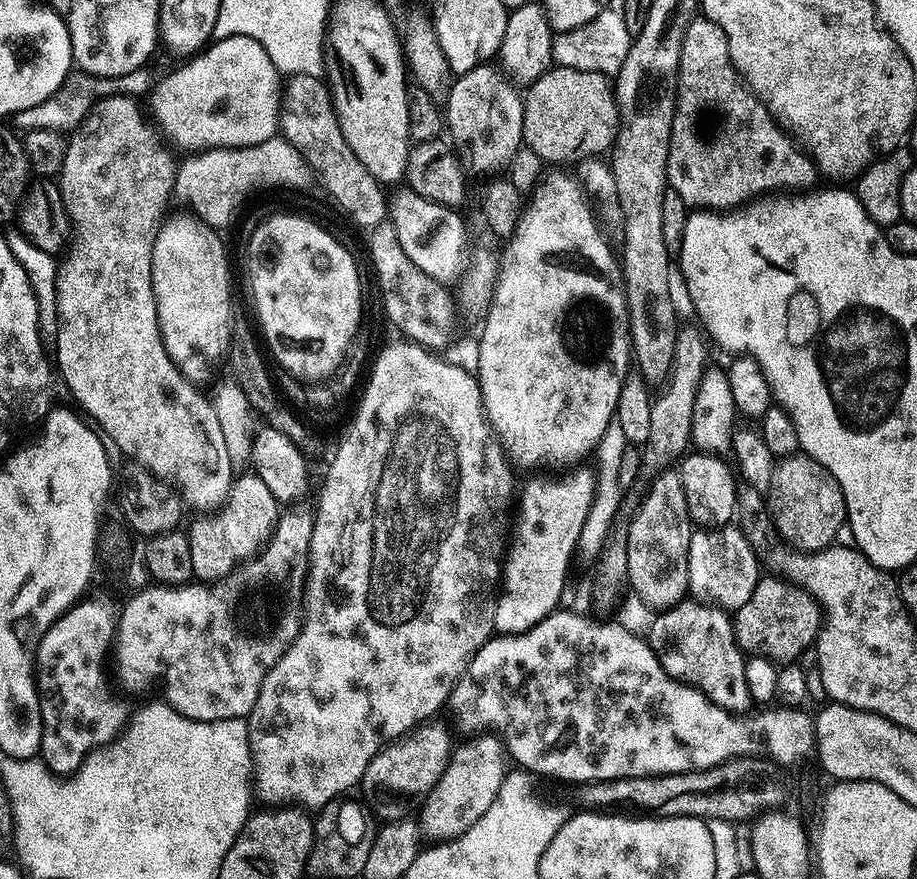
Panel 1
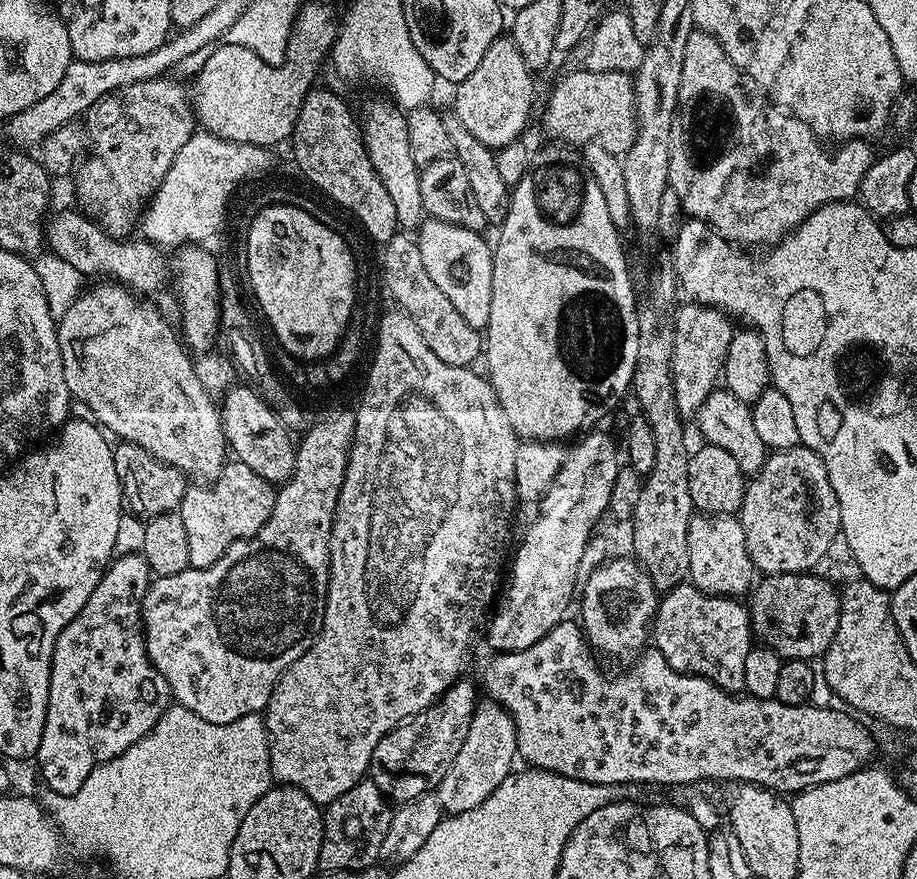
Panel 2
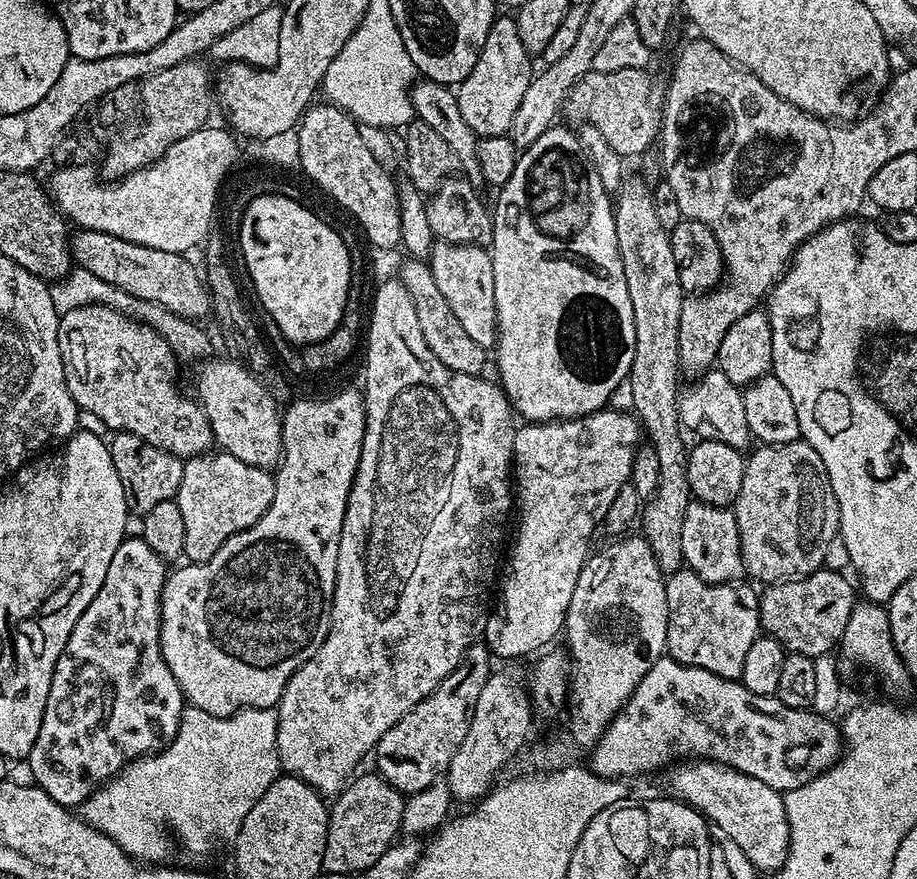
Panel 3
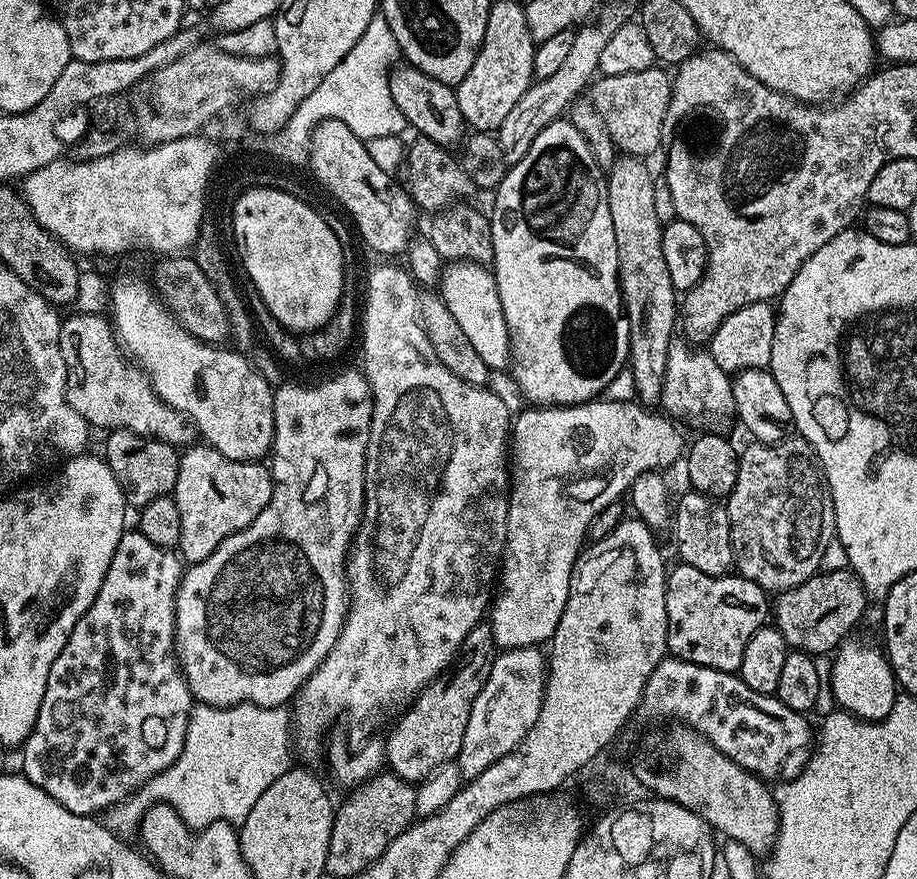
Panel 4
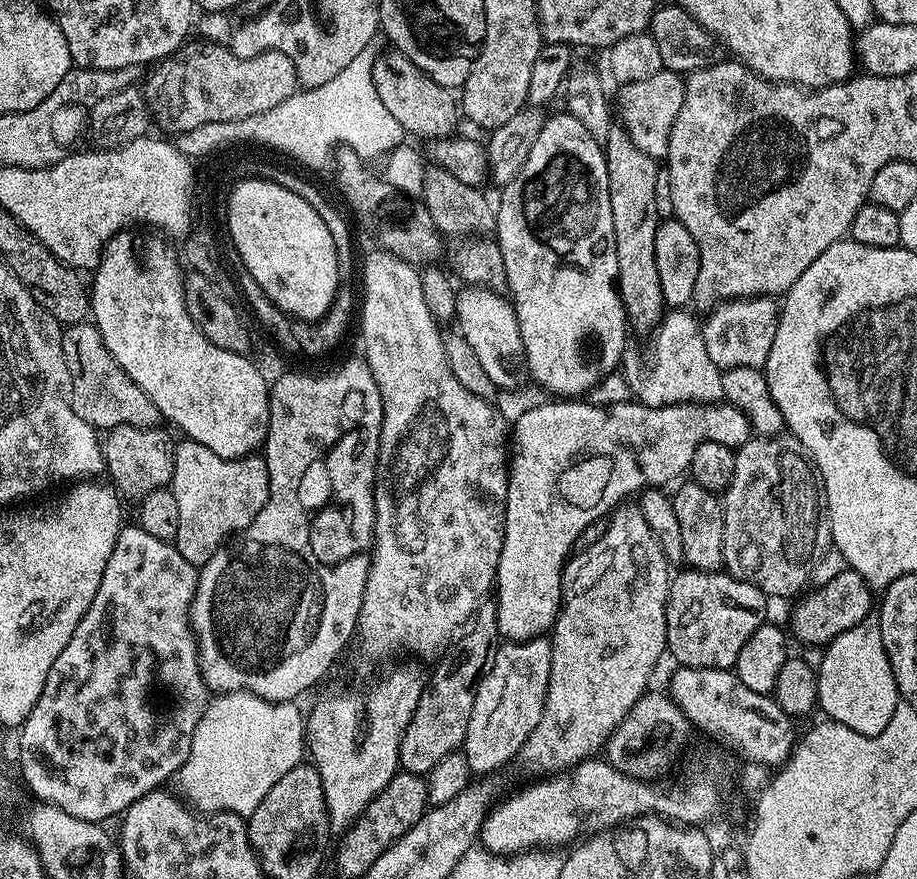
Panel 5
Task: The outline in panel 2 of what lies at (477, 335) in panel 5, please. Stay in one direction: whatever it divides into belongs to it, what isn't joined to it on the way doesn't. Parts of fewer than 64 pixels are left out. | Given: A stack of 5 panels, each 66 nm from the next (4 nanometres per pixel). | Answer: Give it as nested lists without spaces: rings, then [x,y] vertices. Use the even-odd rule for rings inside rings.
[[[425,218],[415,229],[414,241],[431,281],[450,298],[454,309],[477,330],[487,329],[490,322],[493,249],[480,232],[454,226],[450,222]]]

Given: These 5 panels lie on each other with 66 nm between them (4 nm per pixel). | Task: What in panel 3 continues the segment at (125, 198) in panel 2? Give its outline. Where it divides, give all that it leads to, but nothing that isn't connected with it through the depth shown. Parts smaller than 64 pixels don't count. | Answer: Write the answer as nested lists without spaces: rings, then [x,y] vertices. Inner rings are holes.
[[[193,58],[182,62],[178,66],[170,66],[170,70],[158,70],[158,74],[150,74],[141,80],[134,82],[126,82],[126,86],[118,86],[118,90],[114,90],[111,96],[103,101],[102,107],[104,112],[108,115],[108,120],[112,124],[116,124],[116,129],[108,136],[108,144],[106,140],[106,147],[102,152],[102,165],[104,164],[104,172],[102,168],[102,176],[105,181],[111,182],[113,180],[121,180],[123,176],[128,176],[132,172],[136,172],[139,168],[144,168],[148,164],[152,164],[155,160],[164,153],[170,146],[174,146],[174,142],[178,142],[182,138],[186,138],[186,134],[194,134],[199,128],[205,127],[209,123],[208,111],[214,108],[214,76],[213,73],[208,73],[208,68],[199,59]]]

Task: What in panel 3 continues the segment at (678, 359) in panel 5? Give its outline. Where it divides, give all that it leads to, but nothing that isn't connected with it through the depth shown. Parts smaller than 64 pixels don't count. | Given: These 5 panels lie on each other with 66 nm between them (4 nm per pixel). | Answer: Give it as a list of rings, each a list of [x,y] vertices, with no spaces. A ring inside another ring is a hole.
[[[709,370],[693,380],[696,380],[693,384],[685,383],[676,397],[681,425],[687,431],[689,428],[690,431],[697,432],[695,435],[699,439],[717,440],[726,442],[726,446],[747,449],[748,440],[753,439],[753,434],[750,426],[746,426],[746,406],[741,385],[730,382],[730,378],[718,370]]]

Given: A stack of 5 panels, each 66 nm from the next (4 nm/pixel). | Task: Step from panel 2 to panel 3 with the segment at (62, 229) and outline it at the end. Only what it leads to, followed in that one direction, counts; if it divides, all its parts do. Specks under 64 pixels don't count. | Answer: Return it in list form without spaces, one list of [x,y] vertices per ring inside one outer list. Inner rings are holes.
[[[76,230],[70,236],[70,251],[75,267],[90,270],[102,282],[126,290],[135,298],[158,302],[166,310],[182,318],[204,322],[213,315],[212,295],[205,283],[201,269],[188,261],[187,255],[170,250],[154,250],[134,242],[126,242],[112,234],[98,230]]]

